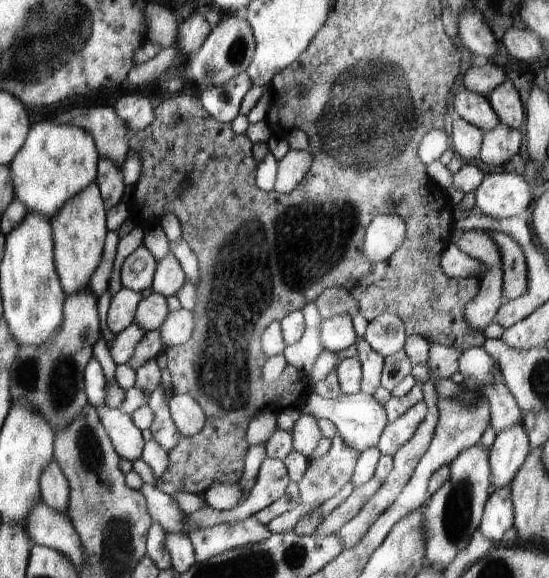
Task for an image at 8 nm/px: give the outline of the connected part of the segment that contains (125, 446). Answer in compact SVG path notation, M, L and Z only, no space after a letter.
M107 405L99 406L97 409L121 457L132 462L143 459L148 442L143 437L142 429L137 427L132 414L113 410Z

